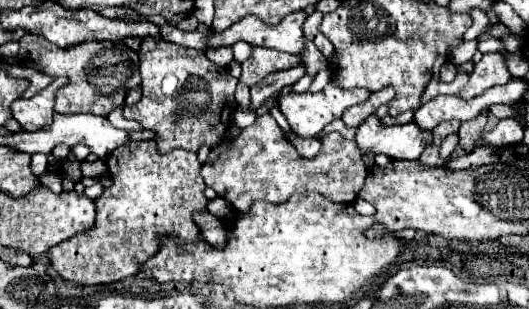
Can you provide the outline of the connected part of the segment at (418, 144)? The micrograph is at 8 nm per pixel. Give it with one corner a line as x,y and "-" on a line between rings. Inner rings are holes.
371,115
357,127
357,147
361,153
383,153
389,159
419,159
431,141
433,133
421,129
413,121
407,125
383,127
381,121

